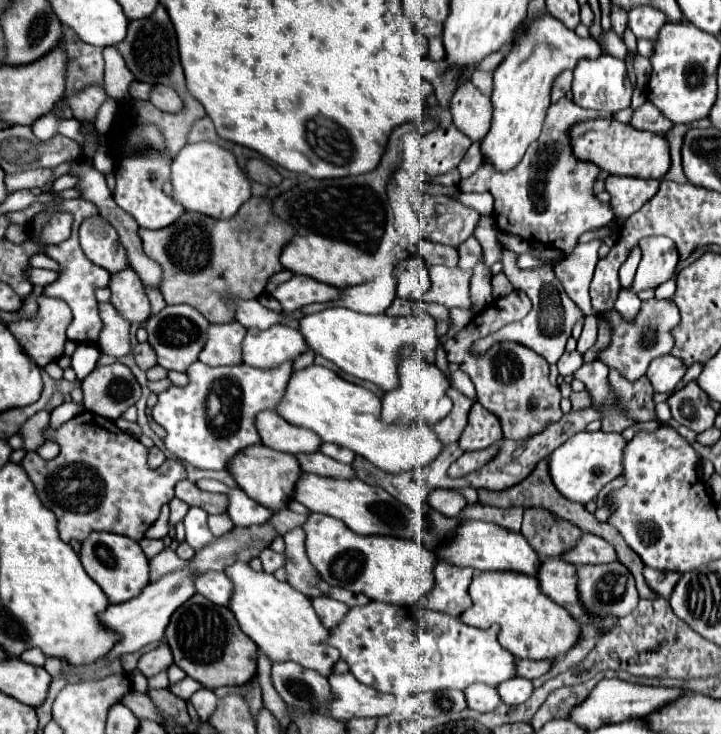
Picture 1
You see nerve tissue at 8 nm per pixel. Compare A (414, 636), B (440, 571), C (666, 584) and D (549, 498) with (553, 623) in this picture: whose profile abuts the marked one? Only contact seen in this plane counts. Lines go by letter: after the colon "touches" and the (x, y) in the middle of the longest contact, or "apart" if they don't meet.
A: touches (496, 636)
B: touches (468, 595)
C: apart
D: apart

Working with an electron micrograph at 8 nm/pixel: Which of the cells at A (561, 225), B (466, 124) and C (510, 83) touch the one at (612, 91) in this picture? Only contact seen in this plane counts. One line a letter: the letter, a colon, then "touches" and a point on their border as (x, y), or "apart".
A: touches (587, 108)
B: apart
C: touches (589, 58)

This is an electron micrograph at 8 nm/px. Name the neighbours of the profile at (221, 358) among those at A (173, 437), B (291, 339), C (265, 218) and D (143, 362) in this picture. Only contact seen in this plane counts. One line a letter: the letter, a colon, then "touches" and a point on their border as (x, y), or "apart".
A: touches (218, 366)
B: touches (240, 345)
C: touches (222, 322)
D: apart

